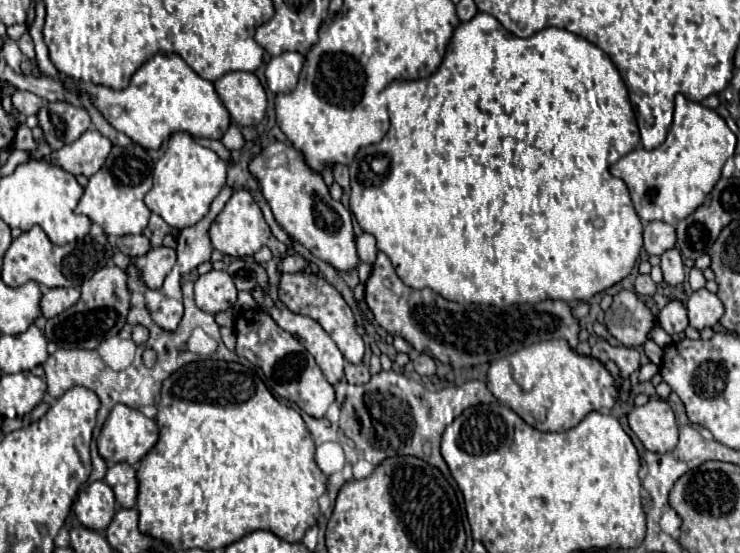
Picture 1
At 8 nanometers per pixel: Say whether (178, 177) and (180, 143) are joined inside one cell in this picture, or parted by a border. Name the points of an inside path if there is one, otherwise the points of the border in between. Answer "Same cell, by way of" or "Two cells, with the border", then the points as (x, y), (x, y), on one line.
Same cell, by way of (184, 179)

